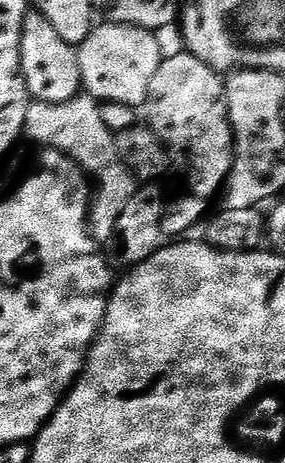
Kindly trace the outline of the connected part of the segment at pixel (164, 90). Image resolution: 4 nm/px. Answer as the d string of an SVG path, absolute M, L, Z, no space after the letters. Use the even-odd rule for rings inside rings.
M179 50L175 56L167 55L156 70L156 78L152 78L152 86L148 86L144 120L166 145L173 171L175 168L186 183L185 191L207 201L213 196L217 197L228 178L230 167L234 164L234 131L230 129L223 77L185 50Z

